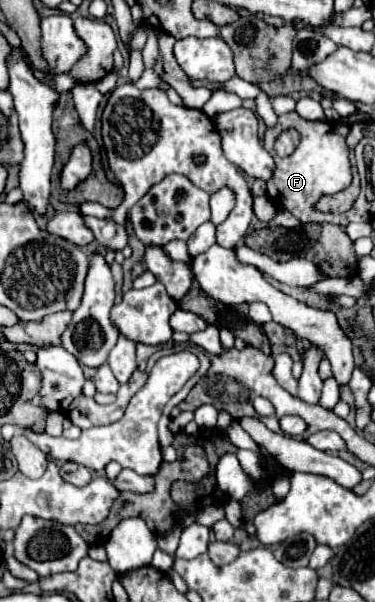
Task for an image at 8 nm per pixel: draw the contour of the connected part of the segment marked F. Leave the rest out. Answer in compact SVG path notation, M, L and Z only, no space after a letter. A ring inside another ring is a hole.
M296 113L280 115L274 127L266 127L264 149L276 161L274 177L268 181L268 197L274 201L276 207L290 211L302 223L338 223L338 215L320 213L316 209L316 203L324 195L334 195L338 191L344 191L352 181L348 145L346 145L348 131L350 131L348 125L330 121L306 121ZM288 127L294 127L302 135L302 139L290 157L278 157L274 151L274 139Z

